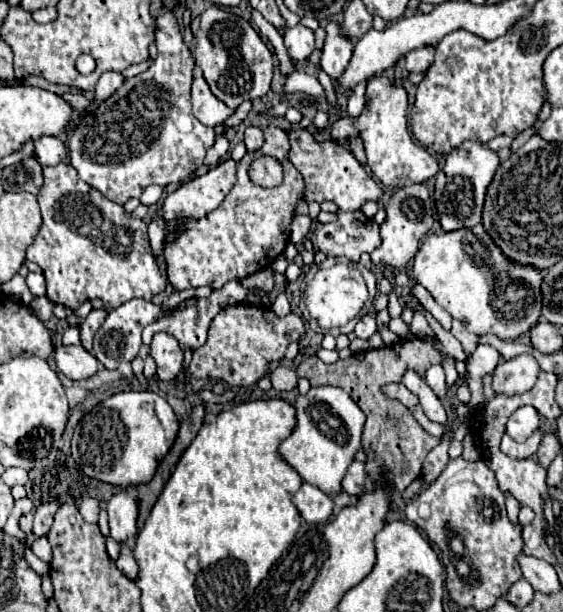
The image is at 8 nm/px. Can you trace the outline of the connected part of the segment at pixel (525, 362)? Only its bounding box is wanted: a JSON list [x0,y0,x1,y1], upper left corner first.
[493,355,541,395]

